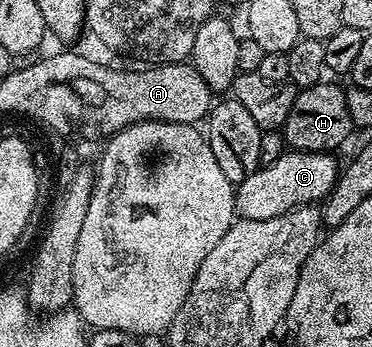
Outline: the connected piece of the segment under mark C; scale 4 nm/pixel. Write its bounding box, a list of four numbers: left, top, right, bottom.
[235,149,341,220]

